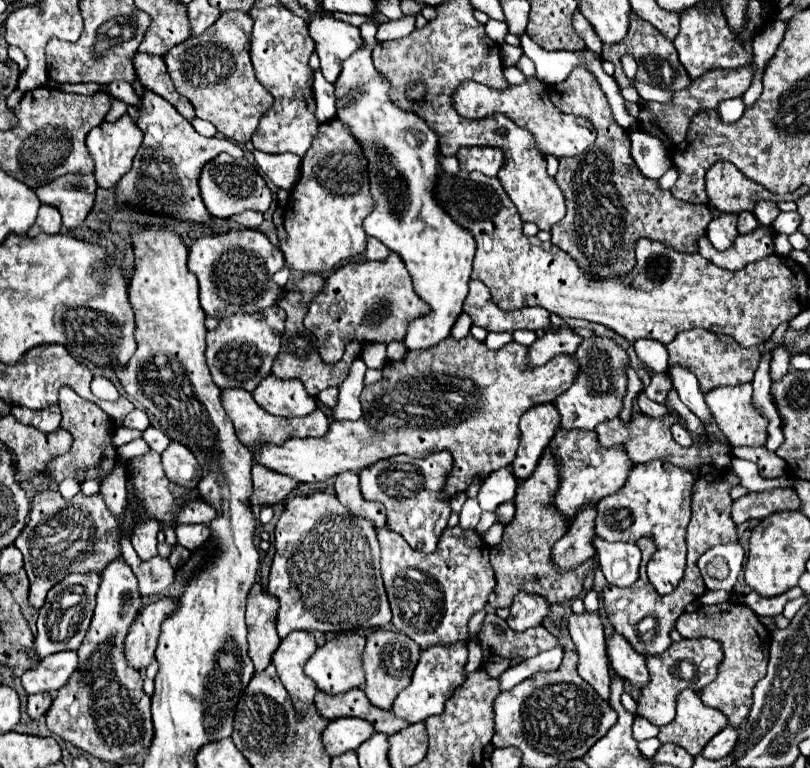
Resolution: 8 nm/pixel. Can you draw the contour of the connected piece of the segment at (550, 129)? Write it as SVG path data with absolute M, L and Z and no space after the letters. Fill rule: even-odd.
M529 78L525 84L511 86L503 92L491 90L477 82L463 82L453 98L455 98L453 104L457 106L457 112L461 116L493 116L495 112L505 112L505 116L511 116L511 120L515 120L517 124L521 124L523 128L529 128L529 132L535 136L539 150L543 154L553 154L557 158L581 154L585 148L589 148L595 142L595 136L597 136L589 120L559 112L549 100L547 88L541 86L535 78Z

